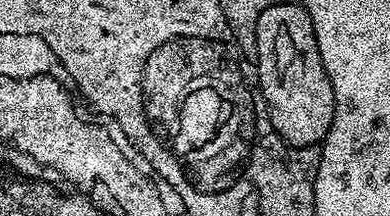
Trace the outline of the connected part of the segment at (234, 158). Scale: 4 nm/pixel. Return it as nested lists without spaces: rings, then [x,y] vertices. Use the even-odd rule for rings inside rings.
[[[227,20],[221,22],[221,34],[169,34],[169,38],[161,38],[149,54],[145,54],[145,62],[141,62],[141,70],[137,70],[137,110],[141,110],[141,122],[145,122],[145,130],[149,130],[149,138],[161,146],[161,154],[177,166],[177,174],[181,174],[181,182],[193,190],[193,194],[201,194],[201,198],[221,198],[221,194],[229,194],[229,190],[237,190],[241,182],[245,182],[245,174],[249,174],[249,166],[253,166],[253,158],[257,154],[281,154],[281,150],[290,150],[281,135],[271,124],[269,108],[265,104],[265,97],[257,83],[257,68],[245,53],[239,48]]]

